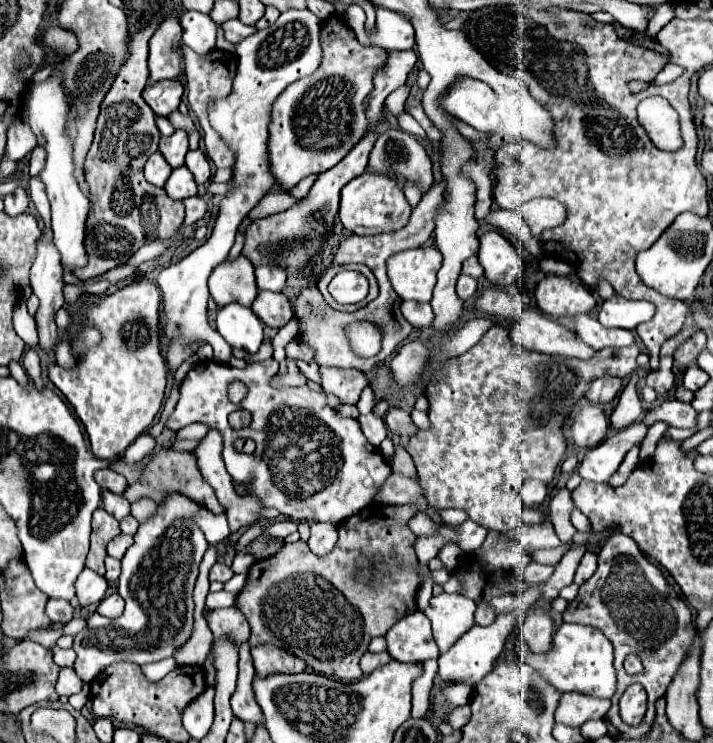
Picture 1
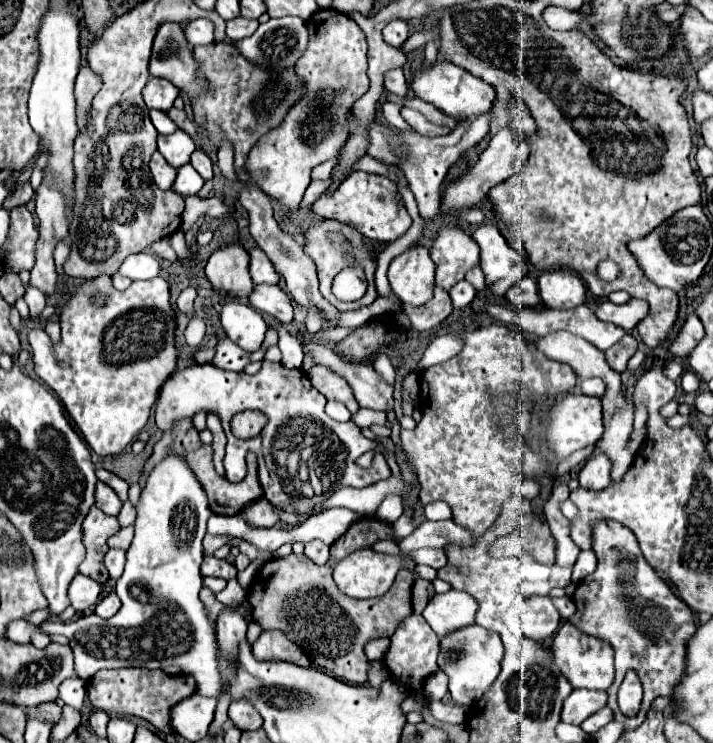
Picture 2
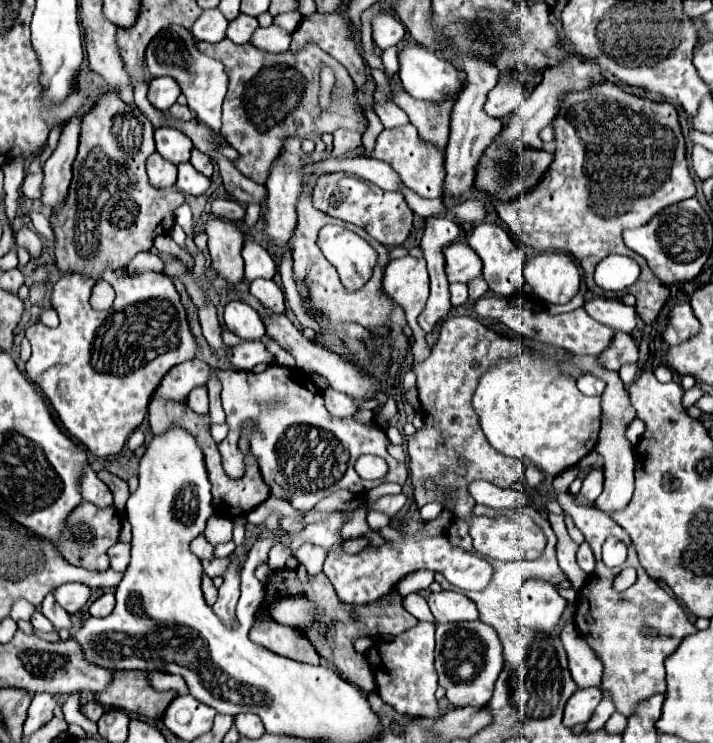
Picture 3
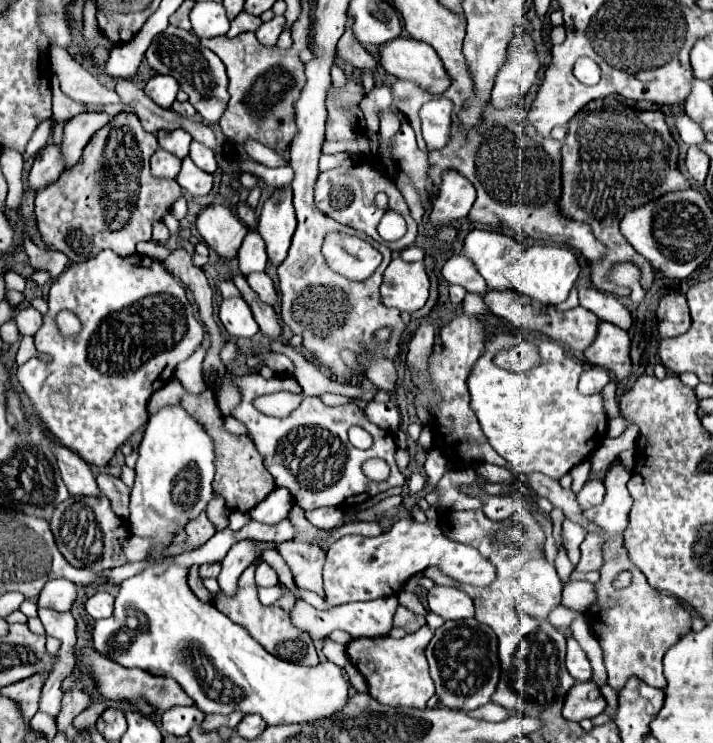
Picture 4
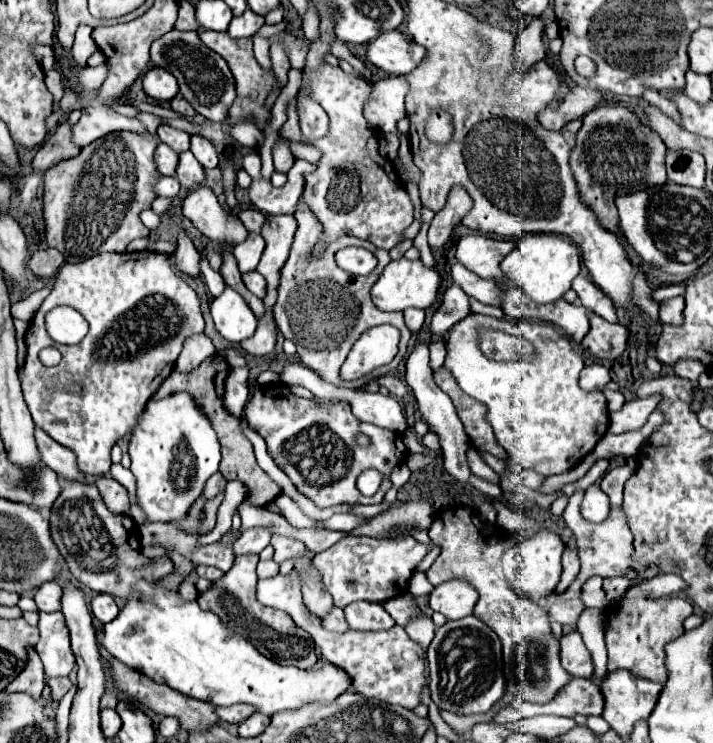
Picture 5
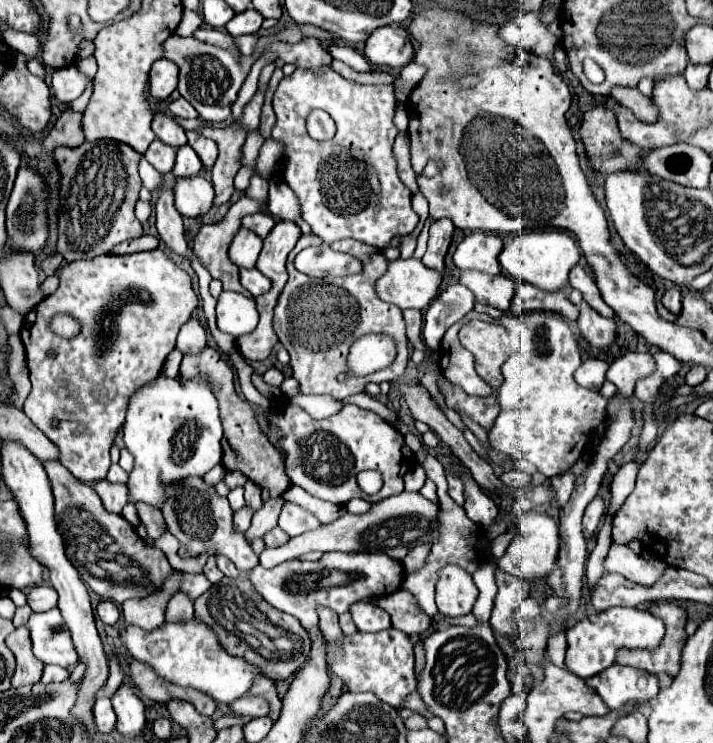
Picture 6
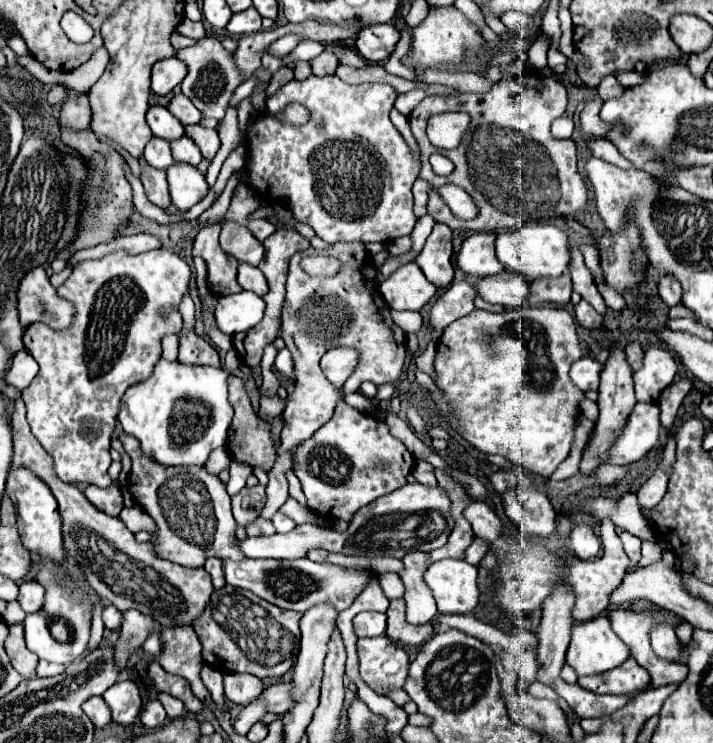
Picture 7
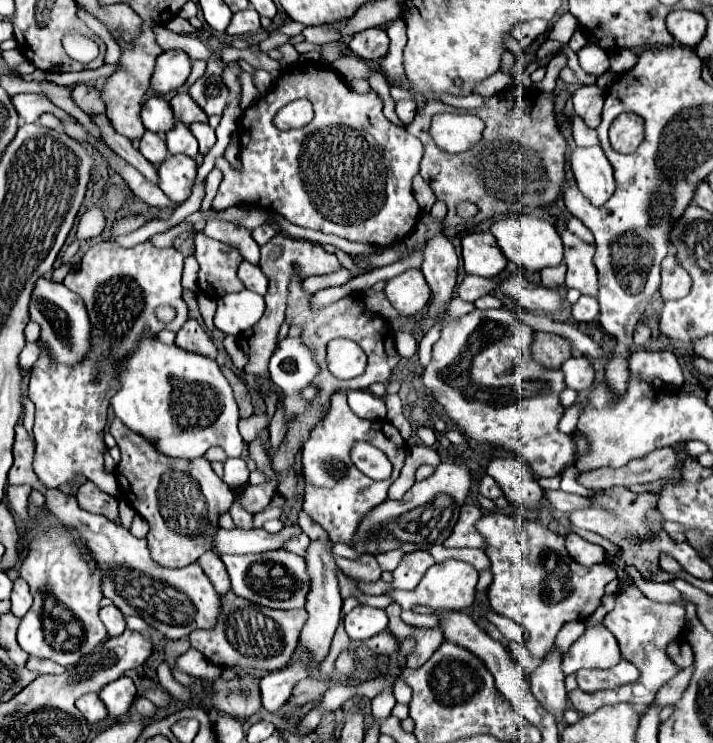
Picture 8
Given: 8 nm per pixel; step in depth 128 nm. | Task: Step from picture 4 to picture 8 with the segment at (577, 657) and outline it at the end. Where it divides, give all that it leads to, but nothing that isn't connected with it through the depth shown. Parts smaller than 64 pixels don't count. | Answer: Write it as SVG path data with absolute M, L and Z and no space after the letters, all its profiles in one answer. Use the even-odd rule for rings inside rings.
M596 624L586 626L580 640L568 648L562 660L562 670L564 674L572 674L582 668L612 668L620 660L622 654L616 638L608 628L604 628L604 624ZM674 640L670 646L668 646L668 656L680 666L680 668L688 668L692 666L692 660L694 660L694 654L692 654L692 648L686 640Z

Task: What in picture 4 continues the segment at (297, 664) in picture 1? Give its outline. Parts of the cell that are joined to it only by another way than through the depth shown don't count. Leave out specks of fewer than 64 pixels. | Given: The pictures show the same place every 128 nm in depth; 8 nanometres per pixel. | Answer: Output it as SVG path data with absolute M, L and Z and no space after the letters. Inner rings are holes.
M248 566L244 570L244 574L240 576L240 582L238 582L238 590L232 598L226 598L222 594L216 594L214 596L214 606L228 614L236 624L242 624L248 634L260 642L270 654L282 658L282 660L290 660L290 662L296 662L296 664L304 664L304 666L316 666L318 664L318 654L316 654L316 648L312 644L312 638L306 634L306 632L300 632L298 628L292 626L290 622L290 609L294 607L296 597L293 592L287 589L283 584L278 583L283 589L285 589L284 595L270 606L262 606L260 600L258 600L258 594L256 594L256 584L254 584L254 568L256 566Z

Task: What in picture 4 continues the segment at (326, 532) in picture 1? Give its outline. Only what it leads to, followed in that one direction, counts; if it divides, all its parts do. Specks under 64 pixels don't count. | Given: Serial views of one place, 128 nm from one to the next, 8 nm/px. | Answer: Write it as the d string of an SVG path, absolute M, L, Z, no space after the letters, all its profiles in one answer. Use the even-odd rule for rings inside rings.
M280 542L276 544L276 548L280 556L286 560L286 564L290 566L296 584L300 588L324 596L322 566L324 566L326 552L320 546L308 542Z

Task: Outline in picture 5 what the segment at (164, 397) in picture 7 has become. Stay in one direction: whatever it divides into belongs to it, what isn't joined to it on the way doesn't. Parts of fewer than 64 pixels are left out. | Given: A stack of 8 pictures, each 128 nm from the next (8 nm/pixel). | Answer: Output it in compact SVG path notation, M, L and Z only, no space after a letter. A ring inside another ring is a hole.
M184 392L146 404L134 428L128 454L136 476L136 502L146 516L146 524L178 522L184 518L204 494L206 480L220 464L220 444L212 424Z

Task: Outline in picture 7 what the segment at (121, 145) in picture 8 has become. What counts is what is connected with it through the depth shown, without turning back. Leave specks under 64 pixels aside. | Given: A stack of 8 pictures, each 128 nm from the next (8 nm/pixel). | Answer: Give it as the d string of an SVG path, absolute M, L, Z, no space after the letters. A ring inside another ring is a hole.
M144 160L142 164L142 184L146 190L146 196L152 204L156 204L158 208L166 210L172 200L170 200L170 192L168 192L168 180L166 180L166 172L164 170L156 170L152 166L148 166Z

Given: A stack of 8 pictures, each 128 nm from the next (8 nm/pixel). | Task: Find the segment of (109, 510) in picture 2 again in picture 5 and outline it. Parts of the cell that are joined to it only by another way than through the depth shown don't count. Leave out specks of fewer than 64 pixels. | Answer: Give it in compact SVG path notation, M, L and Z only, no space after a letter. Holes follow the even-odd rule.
M36 428L36 444L40 448L42 460L60 476L66 480L76 480L82 484L88 484L88 478L76 468L76 454L64 446L60 446L56 440L52 440L48 434L44 434L40 428Z

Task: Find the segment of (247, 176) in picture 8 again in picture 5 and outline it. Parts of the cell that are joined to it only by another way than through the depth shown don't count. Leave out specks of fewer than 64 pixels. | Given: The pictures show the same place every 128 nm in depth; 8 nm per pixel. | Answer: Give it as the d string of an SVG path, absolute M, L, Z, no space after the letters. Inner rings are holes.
M324 64L310 74L312 98L330 116L328 136L314 146L322 150L318 168L306 174L302 200L324 224L328 240L336 240L344 234L370 240L378 248L390 250L404 240L404 230L414 220L414 210L408 192L398 182L398 174L390 160L378 152L378 132L364 118L364 104L372 92L372 86L354 74L346 74L338 66ZM292 100L288 106L288 120L286 124L280 128L280 134L292 142L302 142L302 134L300 134L300 126L298 126L298 114L296 114L296 102Z

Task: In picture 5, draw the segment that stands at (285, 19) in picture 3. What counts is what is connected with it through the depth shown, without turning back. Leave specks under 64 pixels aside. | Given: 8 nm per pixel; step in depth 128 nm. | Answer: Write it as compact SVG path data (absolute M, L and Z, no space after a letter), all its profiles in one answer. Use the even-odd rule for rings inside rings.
M256 34L256 36L254 36L254 56L256 56L256 60L258 60L266 70L272 70L272 62L270 62L270 56L268 56L268 48L270 48L270 40Z

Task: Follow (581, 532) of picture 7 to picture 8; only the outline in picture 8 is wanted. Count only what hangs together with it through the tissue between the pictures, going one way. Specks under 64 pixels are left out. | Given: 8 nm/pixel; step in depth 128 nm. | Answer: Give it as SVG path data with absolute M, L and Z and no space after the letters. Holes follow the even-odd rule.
M570 532L570 534L566 536L566 550L568 550L568 554L570 554L576 562L580 562L580 564L584 564L584 566L600 564L600 562L604 562L604 556L606 556L606 552L604 552L602 546L592 544L592 542L580 538L580 536L574 534L574 532Z

